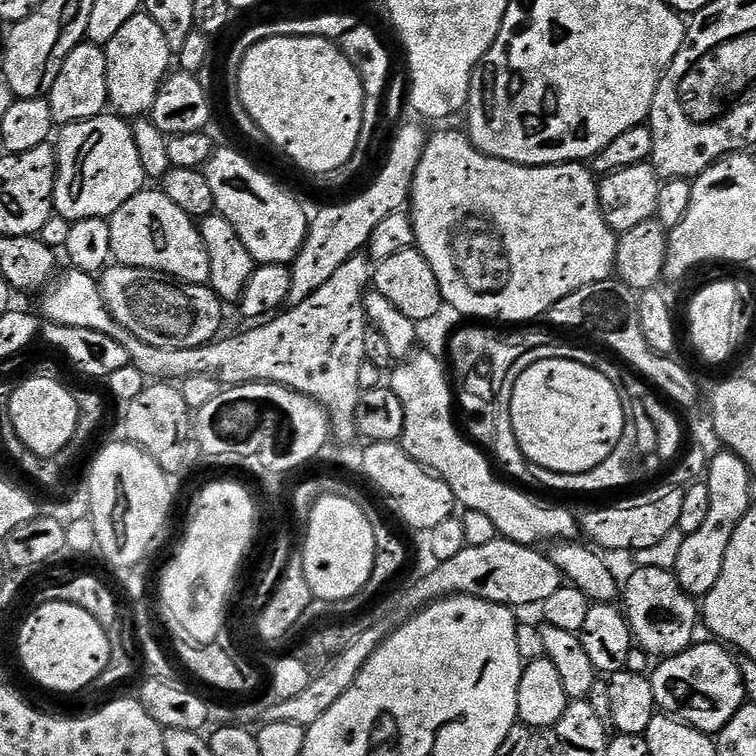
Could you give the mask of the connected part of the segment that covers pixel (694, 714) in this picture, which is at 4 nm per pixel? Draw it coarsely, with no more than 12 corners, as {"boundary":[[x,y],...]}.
{"boundary":[[693,643],[650,672],[654,702],[715,734],[746,693],[723,643]]}

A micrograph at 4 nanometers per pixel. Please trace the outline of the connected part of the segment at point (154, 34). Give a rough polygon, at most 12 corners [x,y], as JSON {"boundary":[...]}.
{"boundary":[[138,14],[110,38],[108,103],[151,113],[174,54]]}

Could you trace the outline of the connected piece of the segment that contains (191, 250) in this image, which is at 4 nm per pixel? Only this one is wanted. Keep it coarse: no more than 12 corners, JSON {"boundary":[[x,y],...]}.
{"boundary":[[163,191],[108,220],[115,263],[208,284],[199,227]]}

